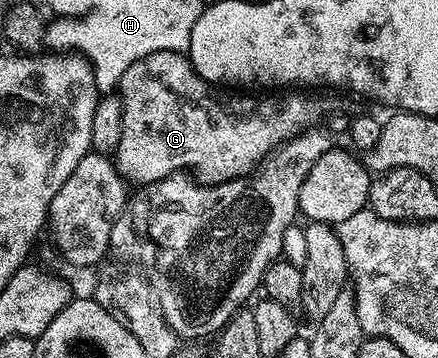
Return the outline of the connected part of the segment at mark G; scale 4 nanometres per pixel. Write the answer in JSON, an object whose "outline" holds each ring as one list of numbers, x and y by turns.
{"outline":[[157,51,132,64,116,88,122,96,124,133,120,133,120,145,112,158,123,179,134,185,159,182,183,169,192,169,199,184,241,179,285,141,321,124,318,122,330,107,328,100,313,99,310,95,286,95,283,99,262,99,257,103,246,95,229,95,222,90,226,89,198,76,189,58,177,51]]}

